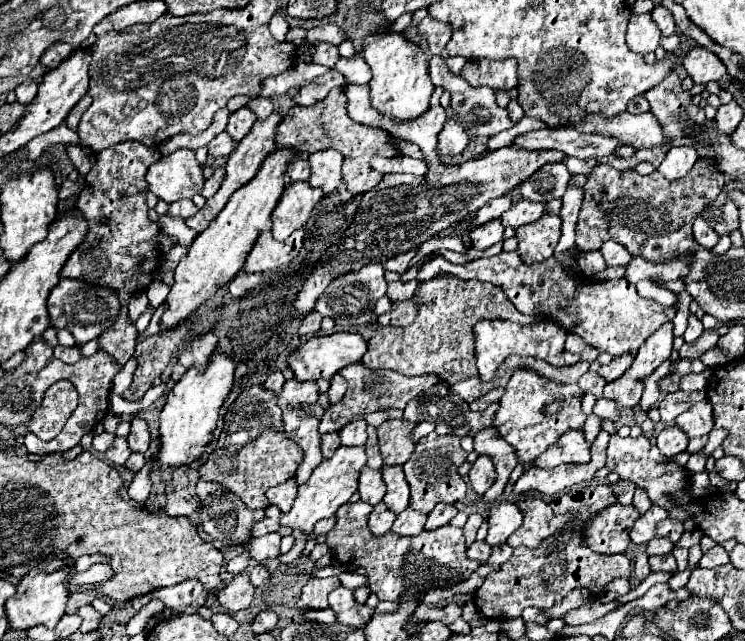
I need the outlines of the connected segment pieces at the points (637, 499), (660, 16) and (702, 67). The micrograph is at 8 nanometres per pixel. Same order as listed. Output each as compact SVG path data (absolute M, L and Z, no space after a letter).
M637 488L637 490L635 490L635 496L633 496L633 506L635 506L641 514L645 514L653 504L651 504L651 500L649 500L647 492L645 492L645 490L641 490L641 488Z
M655 6L655 10L651 12L651 16L653 16L653 22L657 24L657 28L661 30L663 36L671 36L671 34L677 32L675 20L673 20L673 16L671 16L671 12L669 12L667 8L663 8L663 6Z
M695 46L683 56L683 66L687 74L691 76L693 84L707 84L707 82L717 82L721 76L727 74L725 64L715 56L711 50Z

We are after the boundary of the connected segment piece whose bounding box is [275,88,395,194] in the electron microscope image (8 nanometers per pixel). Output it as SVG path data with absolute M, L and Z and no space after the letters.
M335 88L327 94L325 100L313 106L293 106L277 126L277 136L275 136L277 146L287 146L297 150L299 154L309 154L309 152L319 152L327 148L339 150L345 160L343 160L343 180L347 180L347 188L351 194L363 194L379 184L383 174L377 174L371 170L369 160L373 156L395 156L395 148L389 144L389 138L383 130L369 128L363 124L353 122L347 116L345 110L345 94L343 88Z

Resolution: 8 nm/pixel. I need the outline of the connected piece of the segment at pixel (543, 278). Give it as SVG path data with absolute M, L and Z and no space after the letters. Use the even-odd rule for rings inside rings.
M501 252L493 258L477 258L469 264L457 266L449 262L447 272L457 278L477 278L483 282L491 282L501 286L507 298L519 308L523 314L531 316L543 315L553 318L567 332L581 336L589 346L599 352L607 352L611 356L619 356L625 352L637 352L639 346L663 324L675 318L675 308L661 306L653 300L645 300L637 294L635 284L627 278L603 280L603 282L587 282L585 277L576 274L568 275L555 258L549 258L541 264L533 264L535 270L529 274L529 266L519 260L519 252ZM645 306L651 306L651 314L645 312Z

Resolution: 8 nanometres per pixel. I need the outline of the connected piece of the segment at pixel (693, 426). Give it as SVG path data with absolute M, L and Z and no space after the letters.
M701 400L691 410L679 414L675 424L689 436L689 439L708 435L713 428L713 412L709 400Z

